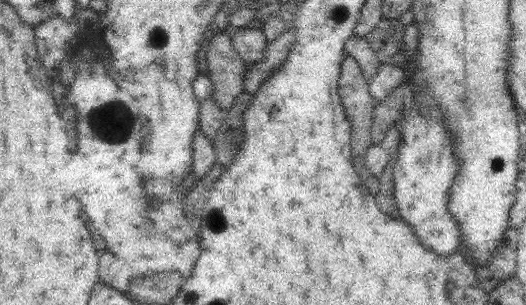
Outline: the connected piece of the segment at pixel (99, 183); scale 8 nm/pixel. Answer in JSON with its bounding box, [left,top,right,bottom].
[67,47,199,277]

